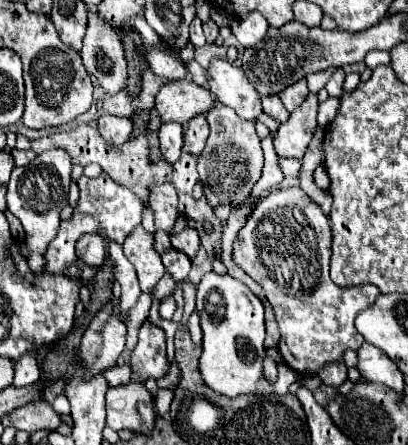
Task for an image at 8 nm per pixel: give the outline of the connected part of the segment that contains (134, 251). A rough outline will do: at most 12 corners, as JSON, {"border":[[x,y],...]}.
{"border":[[138,225],[124,241],[124,255],[138,271],[142,293],[164,275],[152,235]]}

